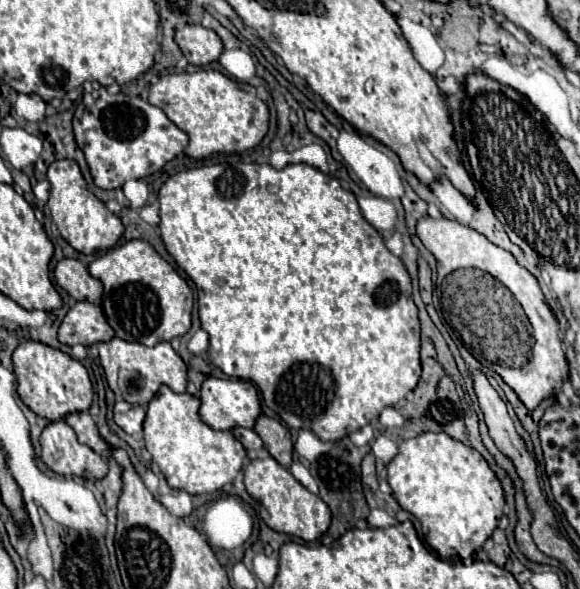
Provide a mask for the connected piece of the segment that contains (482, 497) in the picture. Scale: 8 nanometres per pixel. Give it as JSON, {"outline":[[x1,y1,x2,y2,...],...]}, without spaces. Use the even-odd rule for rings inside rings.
{"outline":[[422,433,414,439,406,439,398,445,396,457,388,463,388,483,392,487,392,495,400,503,400,507,412,513,422,525,424,541,442,557,462,557,468,559,476,549,484,545,484,541,498,527,504,509,504,491,488,463,482,455,456,439,450,439,446,433]]}

